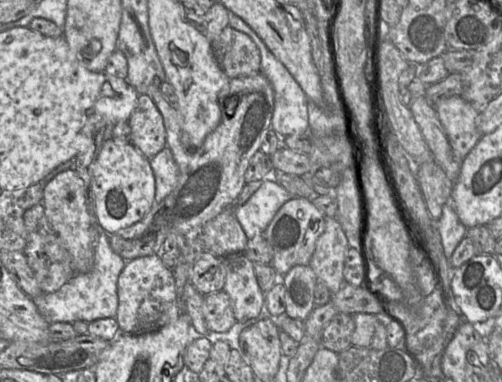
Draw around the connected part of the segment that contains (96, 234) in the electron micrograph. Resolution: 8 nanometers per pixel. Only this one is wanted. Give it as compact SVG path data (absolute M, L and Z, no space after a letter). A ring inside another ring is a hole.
M97 223L92 228L94 263L90 271L75 273L58 291L42 293L32 300L48 323L80 320L91 322L101 318L115 318L118 309L117 281L126 260L116 254L110 246L110 234Z

